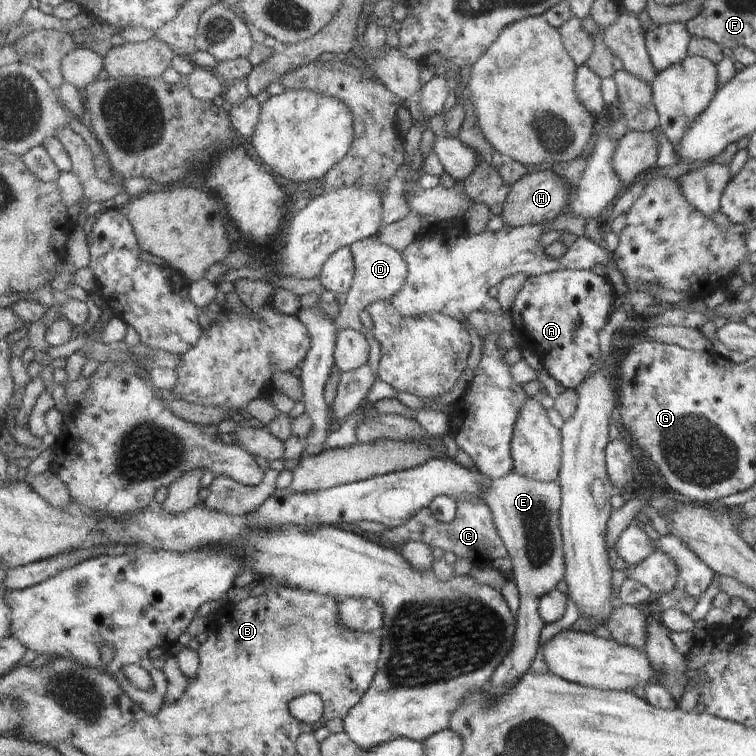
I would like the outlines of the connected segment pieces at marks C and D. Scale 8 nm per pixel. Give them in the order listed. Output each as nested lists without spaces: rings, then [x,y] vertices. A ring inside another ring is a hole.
[[[481,498],[459,500],[456,504],[457,513],[450,523],[436,520],[427,507],[417,512],[411,520],[408,520],[407,524],[385,531],[382,534],[383,538],[395,543],[398,548],[411,541],[423,542],[432,549],[441,548],[445,552],[453,552],[458,558],[469,560],[475,567],[494,568],[502,572],[503,576],[512,577],[513,561],[511,554],[507,550],[497,526],[495,526],[490,506]]]
[[[378,236],[369,237],[364,240],[354,242],[351,246],[356,264],[356,275],[353,288],[345,294],[345,303],[341,307],[341,314],[337,316],[337,330],[351,328],[361,332],[369,340],[371,344],[371,352],[369,352],[369,366],[373,368],[375,376],[378,376],[378,366],[381,358],[380,344],[374,338],[374,335],[362,326],[359,321],[359,314],[366,309],[369,304],[379,300],[391,300],[395,294],[401,292],[407,276],[409,276],[409,266],[403,258],[403,253],[391,248],[391,245],[385,244]]]

